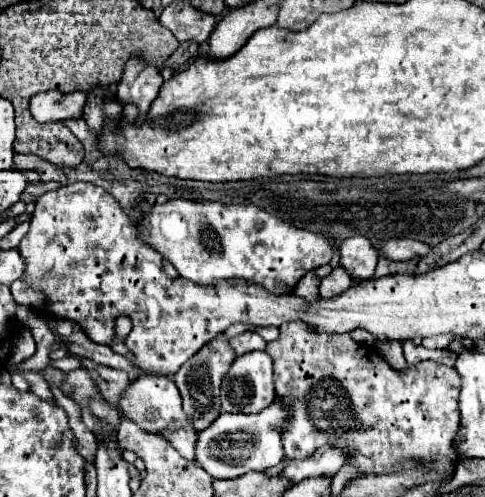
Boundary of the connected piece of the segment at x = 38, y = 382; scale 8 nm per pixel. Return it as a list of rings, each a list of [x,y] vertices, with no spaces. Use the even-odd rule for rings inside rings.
[[[21,372],[22,376],[28,380],[30,384],[30,391],[46,401],[54,400],[51,389],[48,383],[40,374],[34,372]]]

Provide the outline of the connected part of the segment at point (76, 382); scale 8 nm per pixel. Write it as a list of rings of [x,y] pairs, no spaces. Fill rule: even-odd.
[[[78,368],[74,372],[68,372],[64,382],[62,382],[62,392],[76,400],[84,410],[90,404],[90,398],[98,392],[98,386],[92,382],[92,378],[88,376],[88,372],[84,368]]]

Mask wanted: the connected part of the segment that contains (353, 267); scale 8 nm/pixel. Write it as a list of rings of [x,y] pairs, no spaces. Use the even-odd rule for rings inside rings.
[[[352,236],[340,244],[340,268],[348,270],[356,280],[368,280],[374,276],[378,252],[364,236]]]

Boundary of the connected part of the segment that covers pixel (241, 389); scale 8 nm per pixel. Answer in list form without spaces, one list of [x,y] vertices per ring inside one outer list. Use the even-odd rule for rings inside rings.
[[[262,350],[238,356],[222,380],[222,388],[220,388],[222,412],[254,414],[268,408],[274,402],[274,398],[276,392],[274,392],[274,378],[272,378],[272,358]]]

